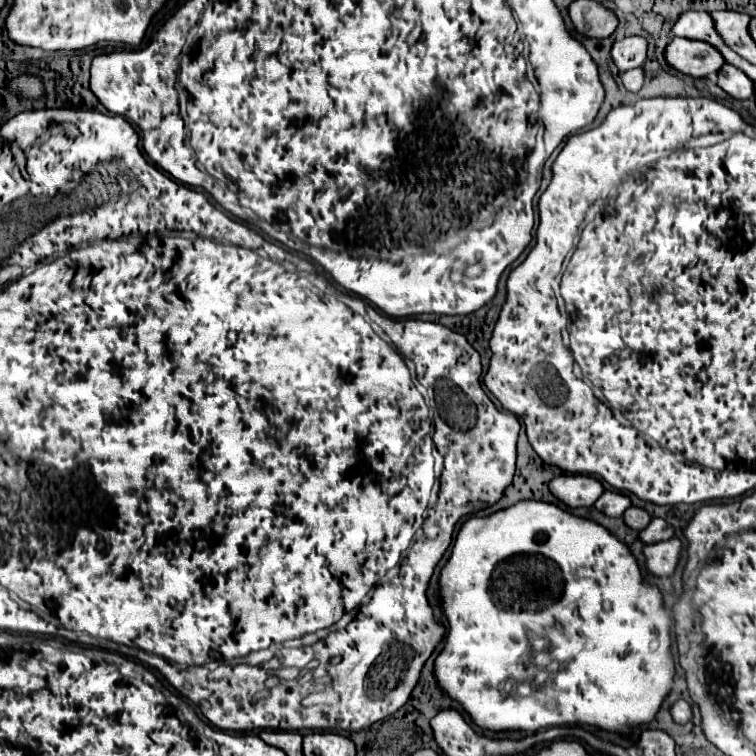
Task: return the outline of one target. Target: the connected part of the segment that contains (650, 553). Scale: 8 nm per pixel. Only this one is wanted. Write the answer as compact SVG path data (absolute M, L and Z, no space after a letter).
M670 538L664 542L644 546L646 566L654 576L672 576L680 562L682 542L678 538Z

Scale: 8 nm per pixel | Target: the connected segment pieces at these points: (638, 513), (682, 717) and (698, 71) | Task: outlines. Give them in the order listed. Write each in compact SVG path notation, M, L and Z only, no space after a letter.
M630 506L630 508L624 512L624 520L626 520L626 524L628 524L630 528L634 528L634 530L644 530L644 528L650 524L652 516L650 516L644 508Z
M678 700L674 706L672 706L672 718L678 722L678 724L686 724L692 720L692 706L686 702L686 700Z
M672 38L666 50L666 60L678 72L694 78L716 74L718 68L724 66L724 58L714 46L684 38Z

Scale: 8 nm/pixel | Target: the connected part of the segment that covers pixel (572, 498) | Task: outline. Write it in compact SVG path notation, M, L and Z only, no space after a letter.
M558 476L550 482L550 490L566 506L592 506L604 492L604 486L592 476Z

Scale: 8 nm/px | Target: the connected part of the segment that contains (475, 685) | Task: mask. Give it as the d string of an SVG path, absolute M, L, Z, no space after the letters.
M520 500L504 510L496 510L490 516L484 516L484 518L472 516L470 520L466 520L456 536L448 562L440 570L438 598L440 598L440 610L448 620L448 636L442 652L434 660L434 678L440 690L448 694L452 700L456 700L458 704L462 704L472 724L476 724L482 730L538 732L550 726L588 724L606 732L628 736L632 734L634 728L642 724L650 724L656 718L664 698L672 690L672 682L676 674L674 658L672 658L672 638L670 638L672 618L664 608L664 598L660 588L646 580L644 572L638 566L636 556L622 540L610 534L610 530L606 530L594 520L574 516L552 502Z

